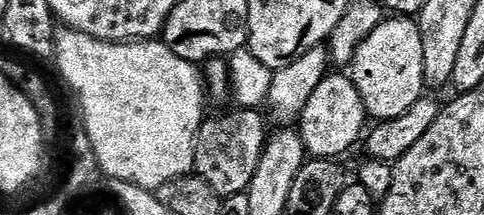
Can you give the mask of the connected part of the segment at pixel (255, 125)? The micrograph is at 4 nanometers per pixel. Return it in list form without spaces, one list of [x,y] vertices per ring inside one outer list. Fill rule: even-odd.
[[[238,107],[237,112],[225,112],[222,116],[210,115],[202,120],[201,128],[195,138],[193,151],[193,172],[215,190],[222,198],[248,192],[255,170],[265,153],[265,120],[255,108]],[[213,116],[213,117],[212,117]]]

